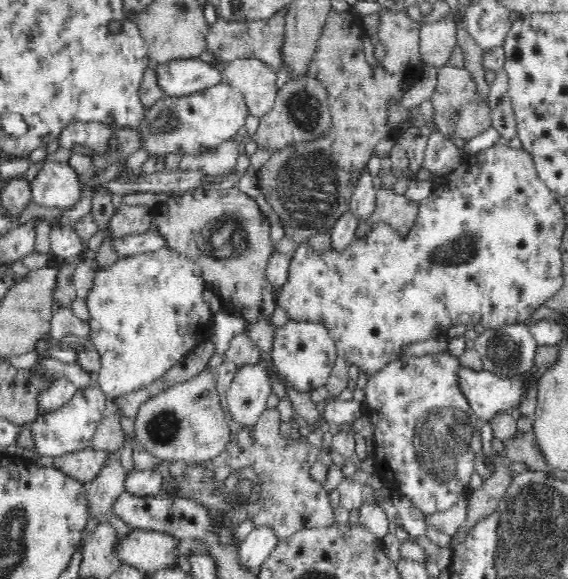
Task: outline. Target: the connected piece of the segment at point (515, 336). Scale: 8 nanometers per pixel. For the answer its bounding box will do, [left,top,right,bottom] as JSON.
[474,323,537,376]

